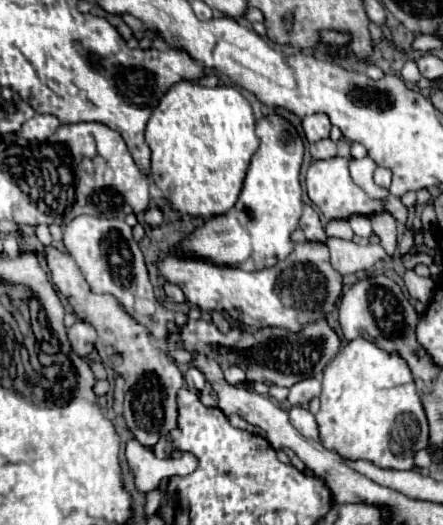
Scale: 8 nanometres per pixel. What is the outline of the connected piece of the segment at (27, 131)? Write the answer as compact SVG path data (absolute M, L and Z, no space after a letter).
M35 115L29 121L23 123L19 137L23 139L35 139L35 141L45 141L49 135L53 135L59 127L59 119L53 115Z

